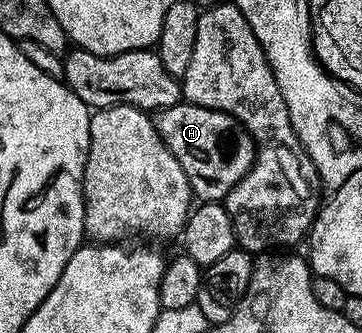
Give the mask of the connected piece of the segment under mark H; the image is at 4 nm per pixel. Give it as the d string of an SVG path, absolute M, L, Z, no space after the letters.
M185 101L153 112L152 118L156 133L160 133L172 157L180 161L180 169L190 178L190 190L199 200L207 203L225 200L226 194L249 173L256 148L254 138L239 119Z

